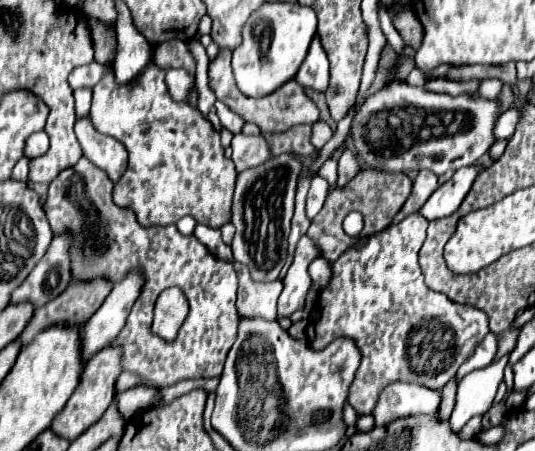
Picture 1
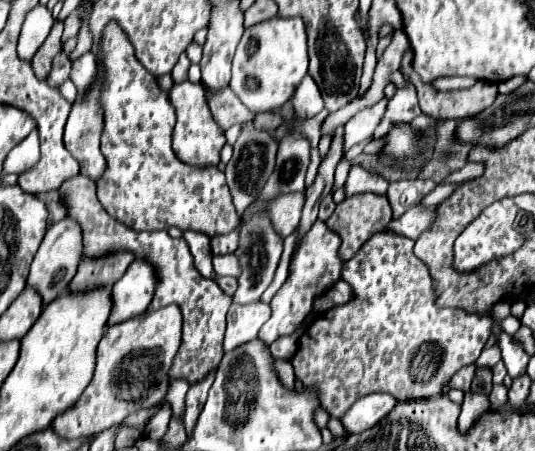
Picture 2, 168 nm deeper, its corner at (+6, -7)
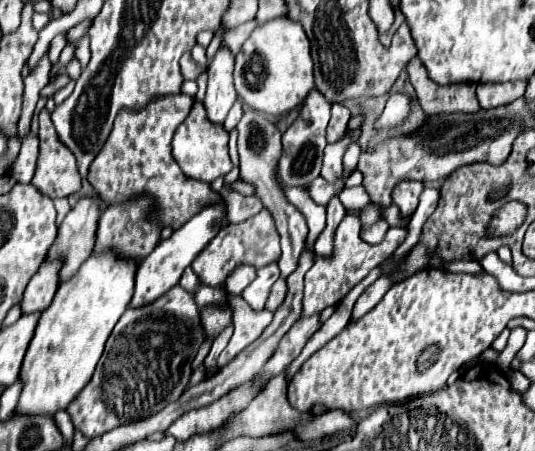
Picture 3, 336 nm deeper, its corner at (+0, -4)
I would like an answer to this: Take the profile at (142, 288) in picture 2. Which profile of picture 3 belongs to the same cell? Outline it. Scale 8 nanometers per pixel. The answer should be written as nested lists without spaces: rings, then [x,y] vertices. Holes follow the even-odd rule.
[[[224,203],[212,205],[204,211],[200,211],[198,215],[194,215],[188,223],[184,223],[180,229],[176,229],[168,239],[162,239],[154,247],[154,251],[138,263],[136,289],[134,289],[130,307],[144,307],[144,305],[156,301],[158,297],[162,297],[164,293],[168,293],[174,285],[178,285],[184,269],[194,261],[194,257],[202,251],[202,247],[206,247],[206,243],[218,233],[218,229],[224,225],[224,221],[226,221]]]

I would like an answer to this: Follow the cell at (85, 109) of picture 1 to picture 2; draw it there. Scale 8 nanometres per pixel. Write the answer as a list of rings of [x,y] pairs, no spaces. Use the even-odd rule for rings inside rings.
[[[90,52],[84,54],[80,60],[74,62],[70,80],[76,84],[78,92],[82,92],[84,86],[90,86],[90,82],[92,82],[94,76],[96,76],[94,72],[96,72],[96,62],[94,62],[94,56],[92,56]]]

